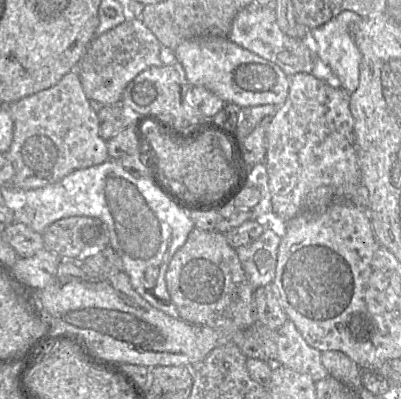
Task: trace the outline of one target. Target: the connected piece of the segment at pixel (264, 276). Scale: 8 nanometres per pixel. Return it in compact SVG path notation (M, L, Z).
M270 228L254 242L235 248L241 265L254 289L273 283L281 238Z

